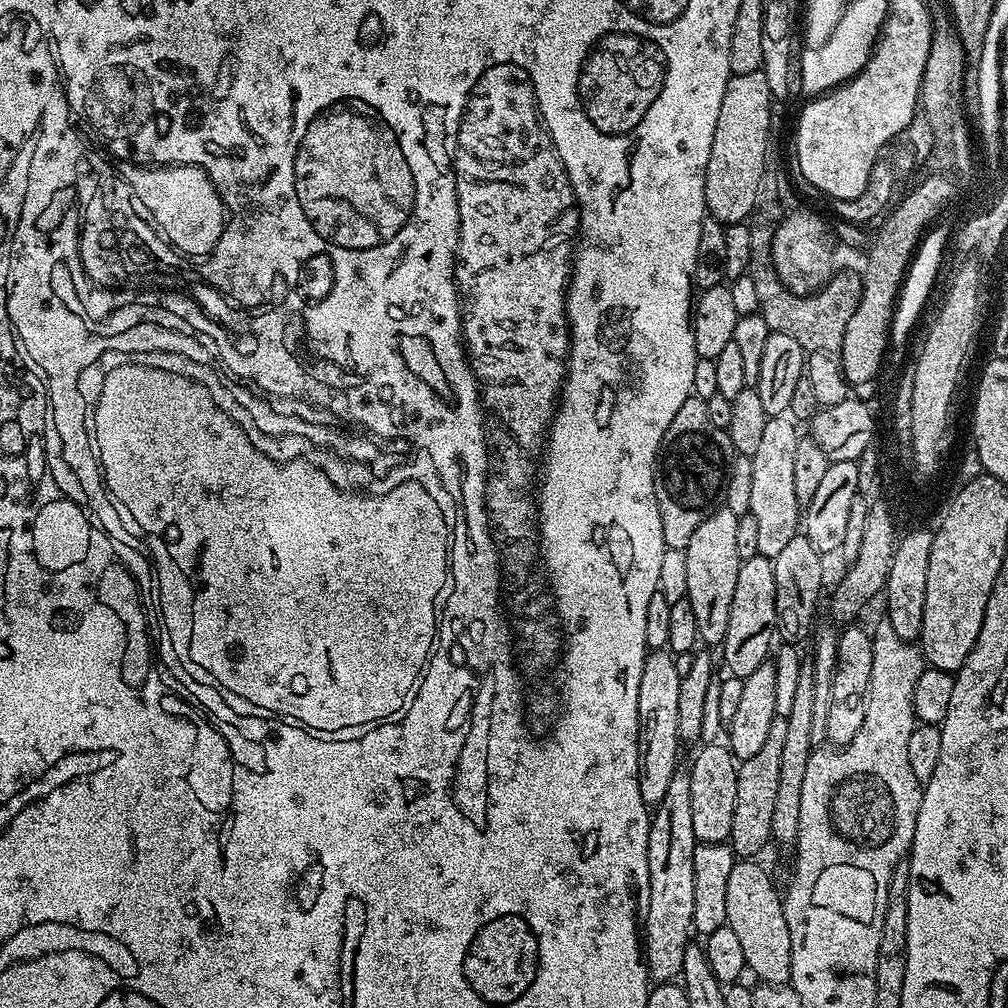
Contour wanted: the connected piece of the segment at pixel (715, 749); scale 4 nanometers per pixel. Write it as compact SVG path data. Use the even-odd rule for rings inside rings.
M720 742L705 743L690 763L690 802L693 829L699 843L725 843L732 834L734 802L737 796L737 763L731 749Z

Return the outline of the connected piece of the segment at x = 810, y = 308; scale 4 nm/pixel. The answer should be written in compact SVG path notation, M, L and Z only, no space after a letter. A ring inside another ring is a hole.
M764 192L752 211L756 216L756 224L747 221L750 230L750 262L746 274L754 282L760 303L759 313L766 318L769 332L790 334L790 338L794 338L794 342L798 342L805 353L839 354L842 350L842 338L846 338L846 325L850 323L854 310L858 310L858 302L862 302L864 277L859 271L837 271L823 288L810 296L799 296L788 289L778 278L772 261L772 243L780 225L776 220L776 204L772 204L772 200L779 199L780 196L772 196L772 192Z

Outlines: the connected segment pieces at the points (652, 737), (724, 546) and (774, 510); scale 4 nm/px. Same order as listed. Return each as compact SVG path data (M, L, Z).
M668 648L649 651L644 657L642 682L638 682L638 718L640 719L640 789L645 804L655 806L666 798L666 786L674 778L680 756L680 731L678 730L678 686L680 676L675 665L675 655Z
M727 506L717 507L694 530L686 554L686 599L694 609L698 634L703 643L723 645L726 626L730 626L730 602L734 602L734 586L738 582L740 559L737 545L738 517Z
M787 415L770 416L758 454L752 459L749 513L758 522L758 553L774 558L802 528L802 506L798 494L794 494L794 450L798 450L801 437L796 433L797 425Z

